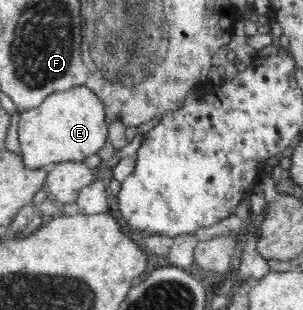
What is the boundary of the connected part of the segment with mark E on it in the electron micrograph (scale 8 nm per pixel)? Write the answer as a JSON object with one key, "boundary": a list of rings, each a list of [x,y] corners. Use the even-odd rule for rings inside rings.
{"boundary":[[[76,85],[66,91],[51,93],[32,109],[20,112],[18,119],[18,143],[24,167],[28,169],[50,168],[52,165],[71,161],[84,162],[89,155],[94,155],[106,143],[109,126],[105,122],[105,109],[102,102],[85,85]]]}

